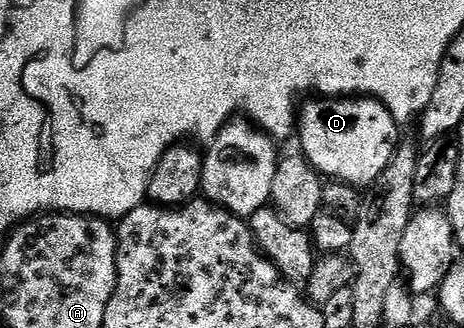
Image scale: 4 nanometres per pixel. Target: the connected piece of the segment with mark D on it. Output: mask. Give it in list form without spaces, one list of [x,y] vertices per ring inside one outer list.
[[[311,97],[308,98],[297,111],[297,139],[299,135],[299,143],[303,146],[303,148],[301,148],[303,158],[309,161],[309,165],[313,170],[319,172],[324,180],[347,183],[349,186],[356,189],[370,189],[370,187],[381,177],[381,173],[385,173],[389,161],[393,161],[395,151],[399,148],[401,142],[399,131],[401,131],[401,124],[395,120],[393,113],[389,113],[389,109],[385,109],[379,100],[370,97]]]

